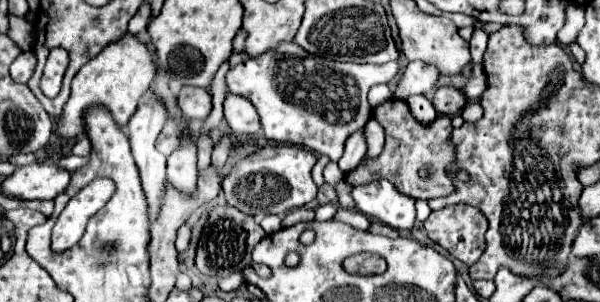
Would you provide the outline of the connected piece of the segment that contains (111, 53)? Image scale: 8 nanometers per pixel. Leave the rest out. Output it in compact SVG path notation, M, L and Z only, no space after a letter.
M126 34L118 42L108 44L98 56L88 60L74 76L70 100L66 102L62 114L56 118L56 136L74 140L76 136L86 134L84 114L92 106L108 108L118 128L126 126L134 110L138 108L142 94L150 88L154 72L156 72L156 56L134 34Z

